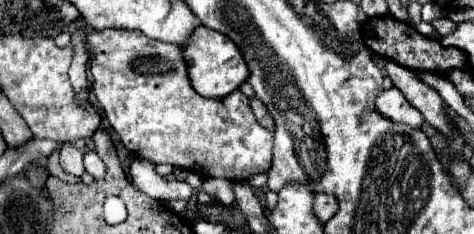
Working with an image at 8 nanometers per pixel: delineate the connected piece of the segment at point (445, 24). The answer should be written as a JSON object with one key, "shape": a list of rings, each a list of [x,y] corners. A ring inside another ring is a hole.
{"shape":[[[439,18],[439,20],[433,22],[433,26],[435,26],[439,36],[447,36],[447,34],[451,34],[457,28],[457,24],[453,20],[449,20],[449,18]]]}

